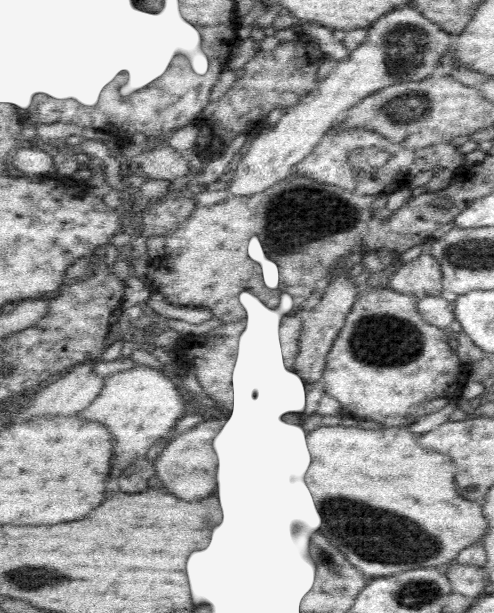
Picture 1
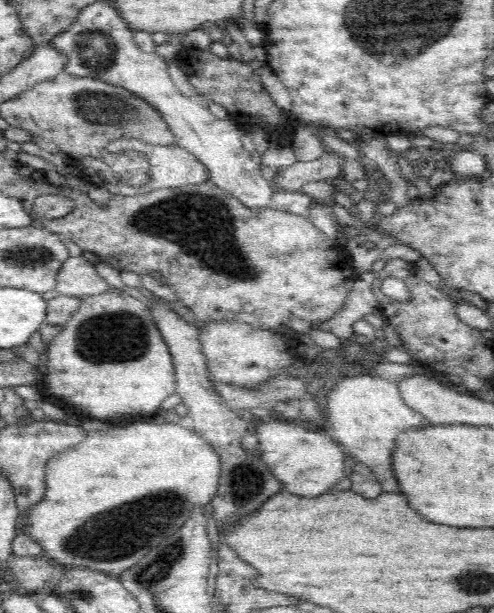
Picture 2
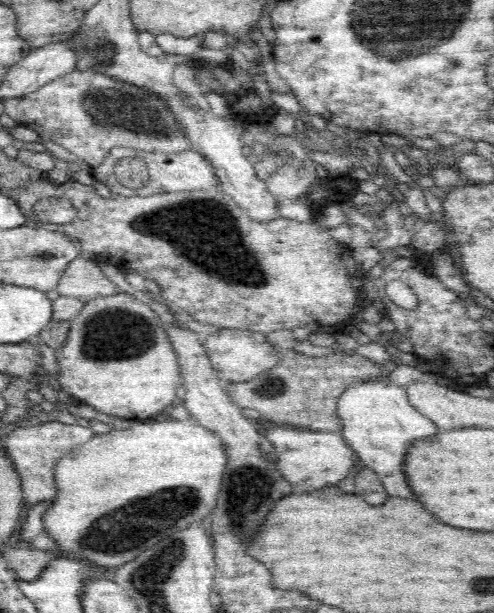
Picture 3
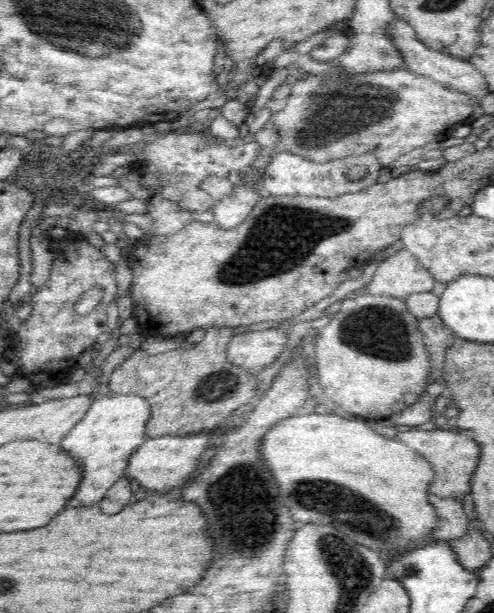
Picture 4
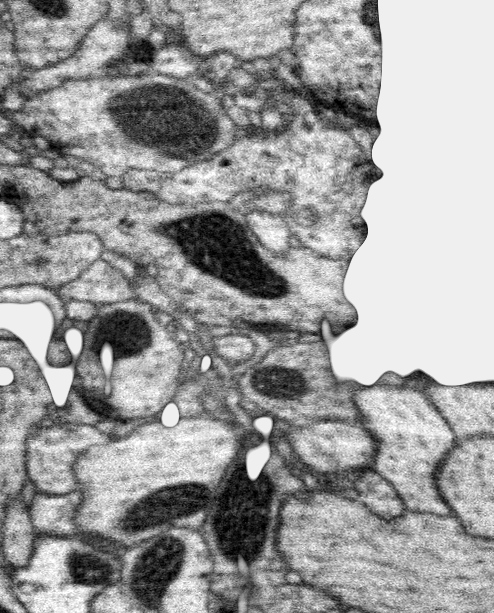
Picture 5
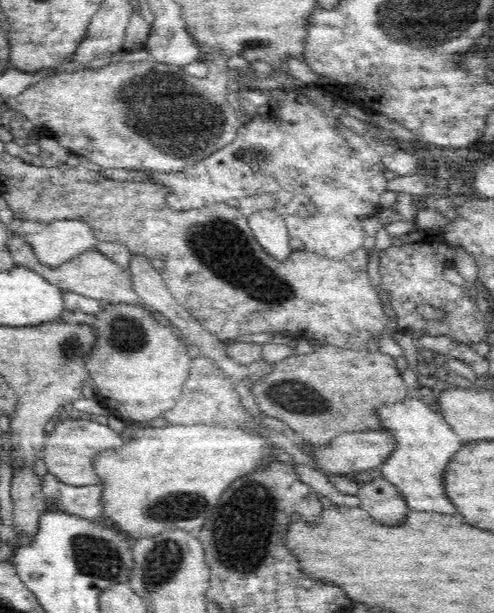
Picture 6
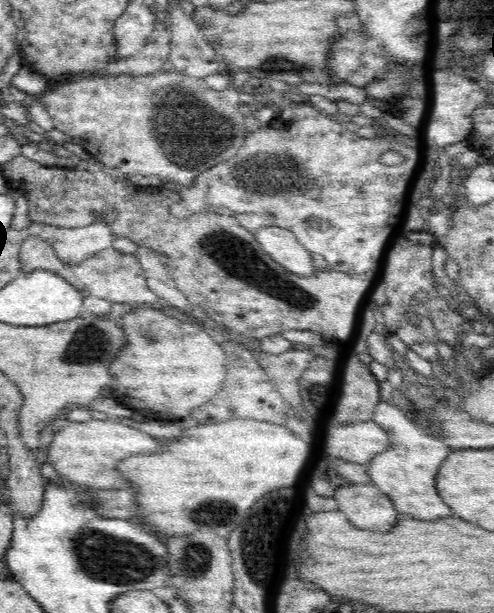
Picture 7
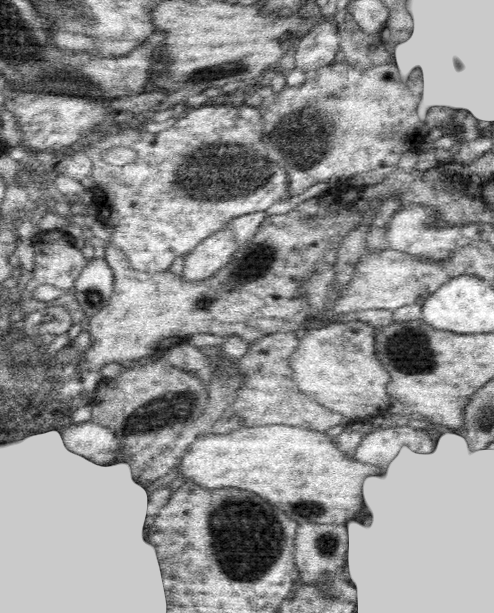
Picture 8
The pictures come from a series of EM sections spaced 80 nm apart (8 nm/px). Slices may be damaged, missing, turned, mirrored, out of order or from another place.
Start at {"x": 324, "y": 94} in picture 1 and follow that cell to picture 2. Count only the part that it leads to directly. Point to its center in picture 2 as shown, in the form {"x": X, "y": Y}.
{"x": 101, "y": 45}

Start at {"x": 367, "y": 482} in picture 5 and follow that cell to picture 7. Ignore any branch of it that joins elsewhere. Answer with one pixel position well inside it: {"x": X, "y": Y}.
{"x": 366, "y": 505}

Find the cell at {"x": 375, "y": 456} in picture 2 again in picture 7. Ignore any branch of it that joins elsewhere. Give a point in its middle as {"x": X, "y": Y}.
{"x": 406, "y": 475}

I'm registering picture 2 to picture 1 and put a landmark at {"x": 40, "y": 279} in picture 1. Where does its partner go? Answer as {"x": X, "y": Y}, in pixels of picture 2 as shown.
{"x": 453, "y": 279}

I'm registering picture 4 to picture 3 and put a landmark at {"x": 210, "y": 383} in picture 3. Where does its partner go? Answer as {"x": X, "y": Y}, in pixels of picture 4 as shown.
{"x": 288, "y": 375}

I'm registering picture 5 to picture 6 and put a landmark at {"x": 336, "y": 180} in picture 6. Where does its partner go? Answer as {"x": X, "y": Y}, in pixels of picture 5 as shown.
{"x": 343, "y": 191}

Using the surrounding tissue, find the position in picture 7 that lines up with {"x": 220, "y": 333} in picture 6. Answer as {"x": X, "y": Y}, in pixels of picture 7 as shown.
{"x": 243, "y": 327}

